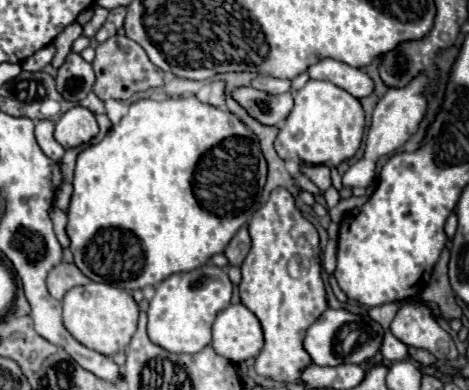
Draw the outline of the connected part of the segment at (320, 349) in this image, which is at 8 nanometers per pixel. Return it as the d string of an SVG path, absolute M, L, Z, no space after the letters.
M328 308L306 332L304 348L312 356L314 364L318 366L340 366L340 364L364 364L370 362L376 352L382 346L384 338L384 328L370 320L370 324L364 322L360 314L352 314L344 308Z

